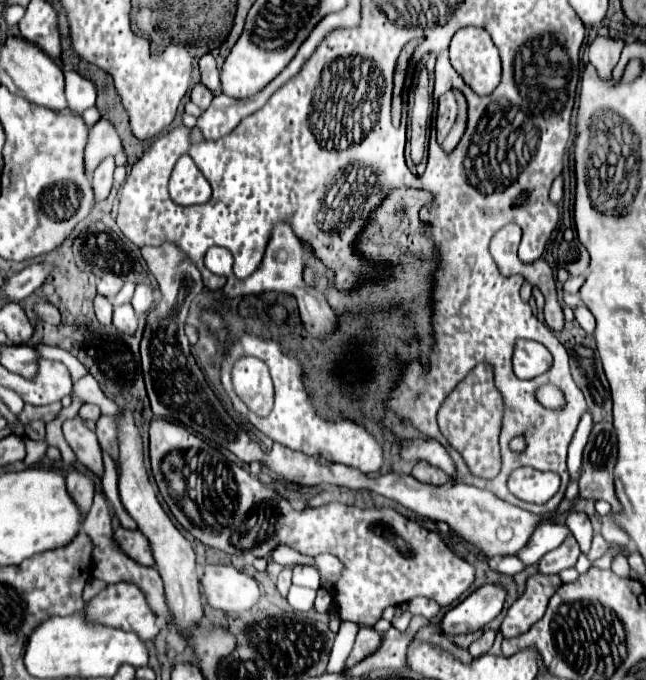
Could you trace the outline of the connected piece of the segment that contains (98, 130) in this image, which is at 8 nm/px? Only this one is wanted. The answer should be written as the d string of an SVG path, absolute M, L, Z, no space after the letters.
M99 119L89 129L89 139L85 147L85 173L93 175L93 171L105 157L113 157L119 151L121 151L121 139L115 127L109 121Z

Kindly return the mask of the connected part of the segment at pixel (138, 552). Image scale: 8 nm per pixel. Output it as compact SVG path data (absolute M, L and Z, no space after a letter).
M119 527L113 533L113 541L117 543L117 547L121 547L121 551L129 559L135 559L141 565L153 565L153 555L151 555L149 543L141 535L141 531L129 531L129 529Z

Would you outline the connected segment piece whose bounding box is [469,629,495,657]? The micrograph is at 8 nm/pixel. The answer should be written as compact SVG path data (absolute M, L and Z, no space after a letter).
M487 629L483 635L481 635L481 639L477 639L471 647L469 647L469 653L471 653L471 657L479 657L479 655L485 655L489 649L491 649L491 645L493 645L493 639L495 639L495 631L493 629Z

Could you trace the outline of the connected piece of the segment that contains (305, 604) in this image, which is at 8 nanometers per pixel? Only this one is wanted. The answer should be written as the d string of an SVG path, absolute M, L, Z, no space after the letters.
M291 587L289 595L287 595L289 605L297 611L313 609L313 599L315 599L315 593L309 589L303 589L303 587Z

